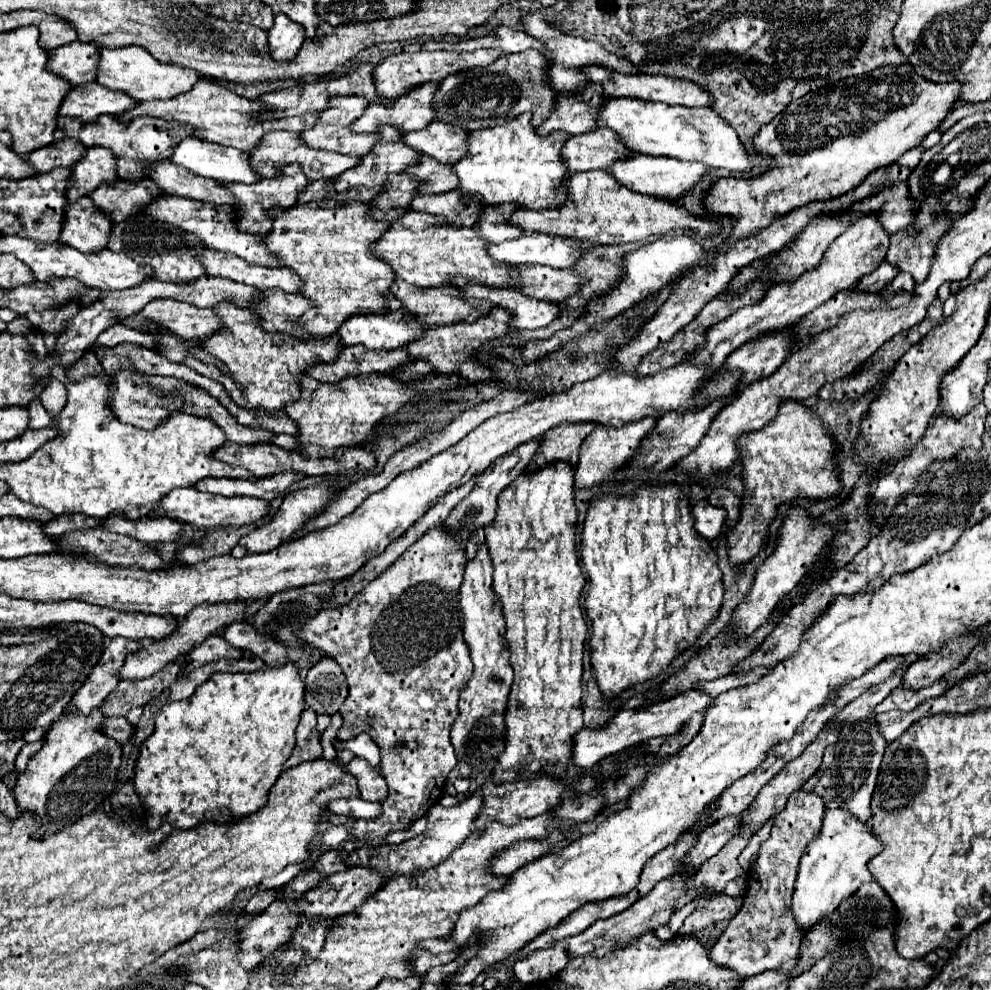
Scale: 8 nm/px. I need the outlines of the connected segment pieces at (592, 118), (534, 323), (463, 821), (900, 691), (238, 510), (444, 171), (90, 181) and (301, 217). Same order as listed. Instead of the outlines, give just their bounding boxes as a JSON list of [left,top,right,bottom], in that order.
[[537,84,605,136],[463,284,561,330],[347,790,483,880],[875,678,955,712],[153,488,271,528],[405,156,457,194],[67,148,117,202],[263,200,403,336]]

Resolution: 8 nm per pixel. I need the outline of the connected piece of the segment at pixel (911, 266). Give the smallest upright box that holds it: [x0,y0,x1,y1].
[887,214,953,282]

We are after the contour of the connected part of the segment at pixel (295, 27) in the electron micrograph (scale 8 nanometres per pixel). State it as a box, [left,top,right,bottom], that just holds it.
[267,14,305,62]

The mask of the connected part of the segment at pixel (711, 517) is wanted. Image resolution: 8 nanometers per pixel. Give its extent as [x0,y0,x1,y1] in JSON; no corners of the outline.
[693,500,725,540]

